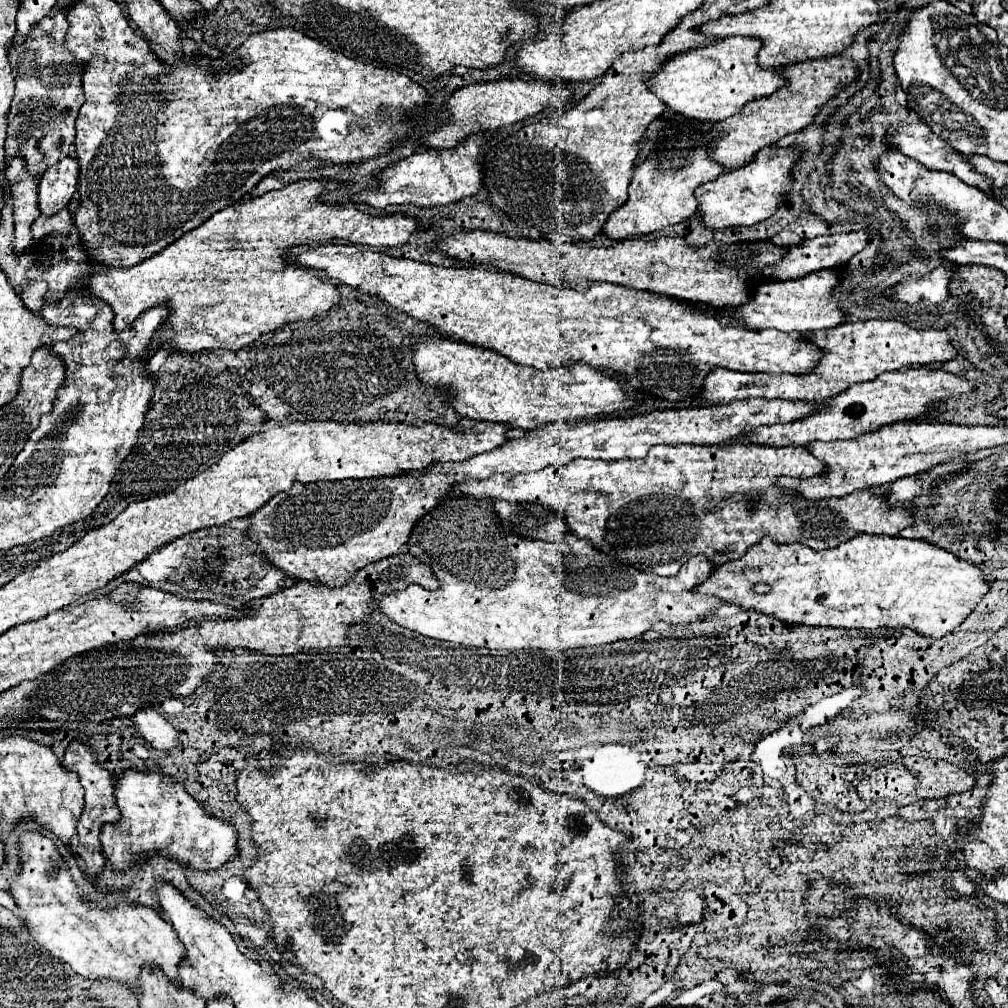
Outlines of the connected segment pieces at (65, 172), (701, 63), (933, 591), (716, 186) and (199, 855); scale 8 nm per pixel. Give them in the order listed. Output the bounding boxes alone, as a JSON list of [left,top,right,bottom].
[[38,156,80,216],[646,38,784,120],[696,534,988,638],[694,148,798,230],[100,768,236,870]]

